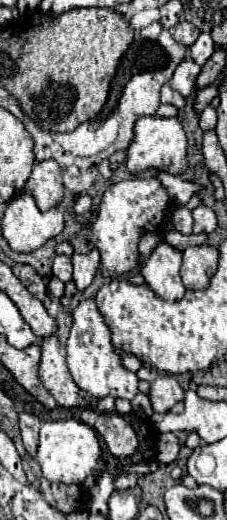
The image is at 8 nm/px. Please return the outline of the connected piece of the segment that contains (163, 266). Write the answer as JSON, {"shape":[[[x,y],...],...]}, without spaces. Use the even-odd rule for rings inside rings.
{"shape":[[[163,242],[145,260],[141,274],[157,296],[161,296],[163,300],[175,302],[175,300],[181,300],[185,294],[179,268],[181,268],[181,252]]]}

